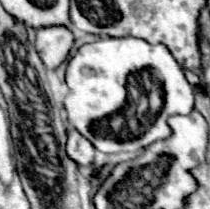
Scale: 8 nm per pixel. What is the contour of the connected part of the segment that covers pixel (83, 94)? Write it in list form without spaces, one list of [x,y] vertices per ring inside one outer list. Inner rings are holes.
[[[101,37],[97,43],[81,45],[75,57],[67,63],[66,82],[71,86],[69,97],[65,99],[65,109],[69,113],[69,123],[79,129],[93,145],[103,153],[121,153],[121,151],[137,151],[139,147],[147,147],[159,139],[171,135],[167,125],[167,117],[171,115],[189,115],[193,111],[193,87],[183,75],[183,69],[175,61],[175,57],[163,45],[151,45],[143,39],[135,37]],[[151,69],[151,75],[163,85],[165,103],[155,123],[149,131],[143,133],[143,141],[129,141],[129,143],[105,143],[105,139],[97,139],[93,131],[93,123],[101,121],[109,115],[115,115],[127,97],[127,75],[133,71]]]

